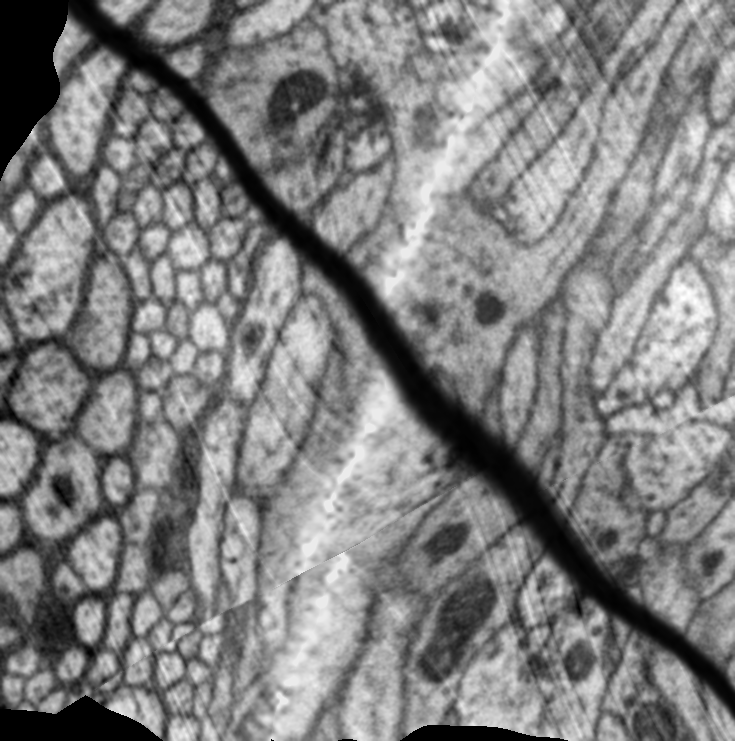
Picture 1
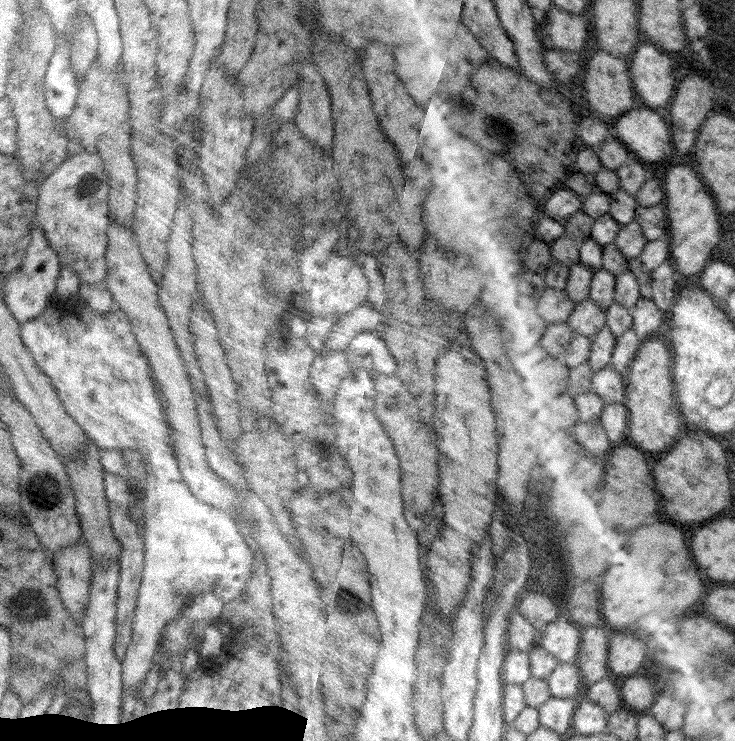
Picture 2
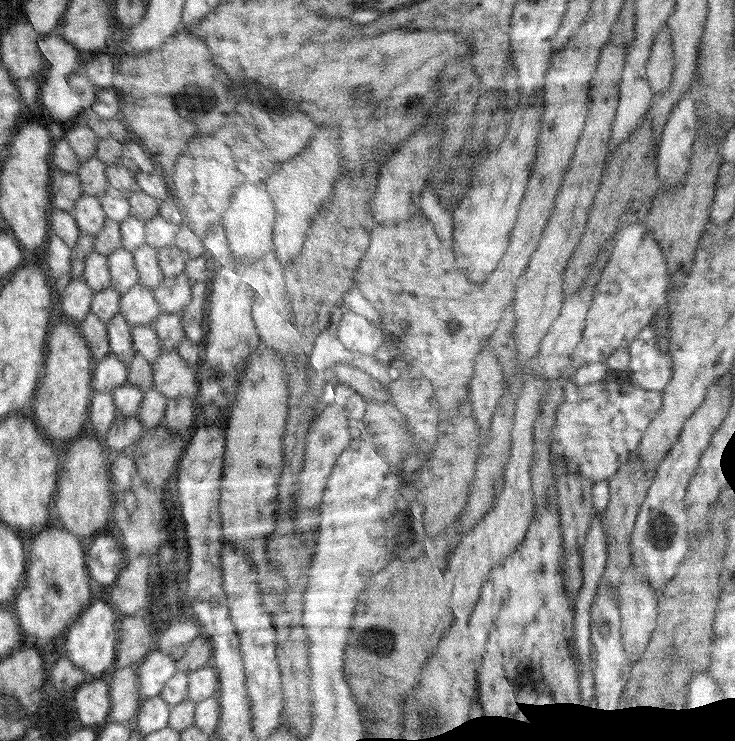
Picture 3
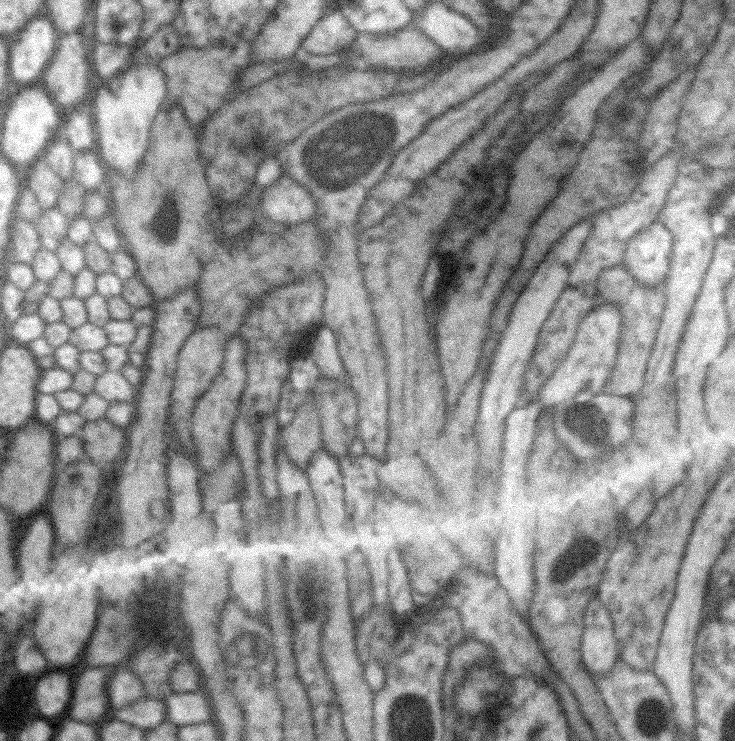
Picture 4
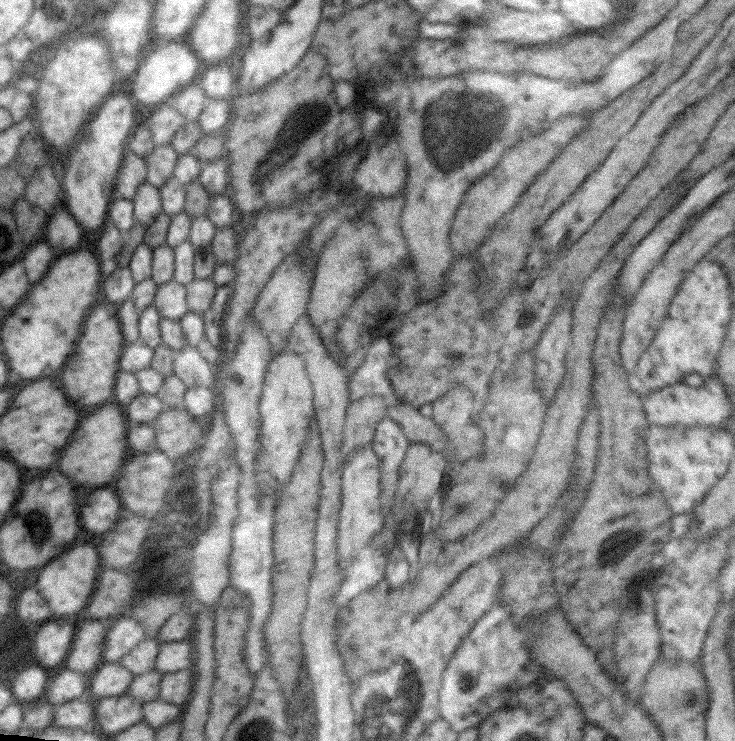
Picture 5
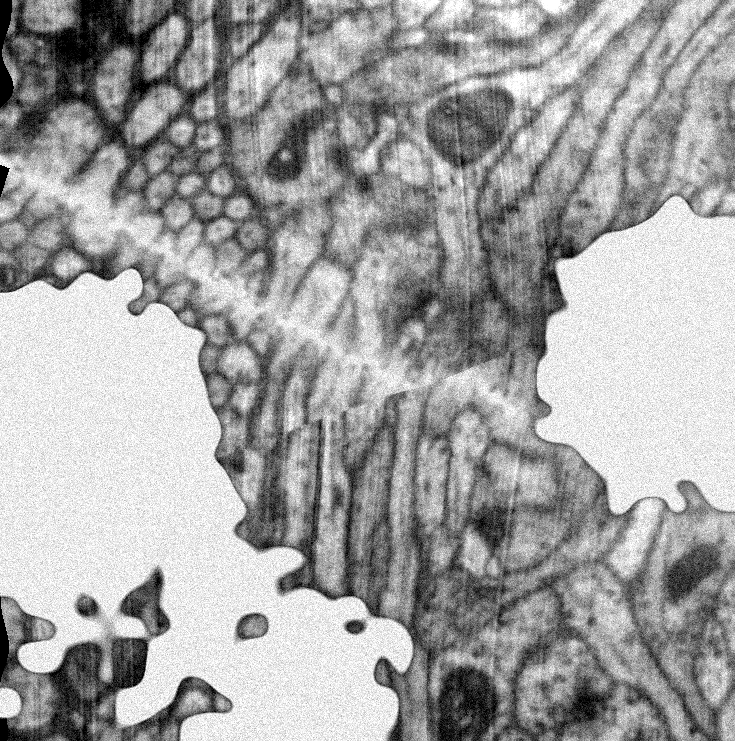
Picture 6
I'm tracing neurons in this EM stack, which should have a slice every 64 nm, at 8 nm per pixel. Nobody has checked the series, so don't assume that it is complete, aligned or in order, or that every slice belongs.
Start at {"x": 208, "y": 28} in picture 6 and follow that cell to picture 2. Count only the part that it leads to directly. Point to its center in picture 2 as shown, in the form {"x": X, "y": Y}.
{"x": 609, "y": 91}

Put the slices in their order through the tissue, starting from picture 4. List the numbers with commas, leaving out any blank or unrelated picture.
4, 6, 5, 1, 3, 2

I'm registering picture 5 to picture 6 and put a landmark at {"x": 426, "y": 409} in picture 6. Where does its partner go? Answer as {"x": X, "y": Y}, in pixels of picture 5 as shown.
{"x": 347, "y": 419}

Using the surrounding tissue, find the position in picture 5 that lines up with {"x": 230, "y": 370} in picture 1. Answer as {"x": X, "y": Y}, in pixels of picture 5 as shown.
{"x": 226, "y": 407}

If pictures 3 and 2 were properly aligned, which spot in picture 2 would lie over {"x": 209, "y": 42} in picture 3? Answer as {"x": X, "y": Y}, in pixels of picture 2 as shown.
{"x": 482, "y": 67}

